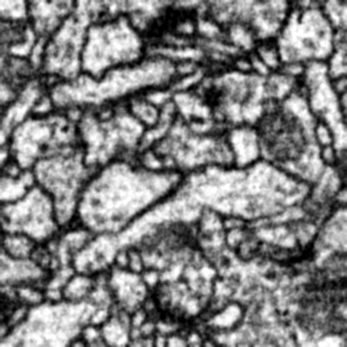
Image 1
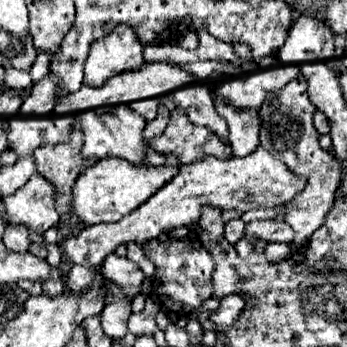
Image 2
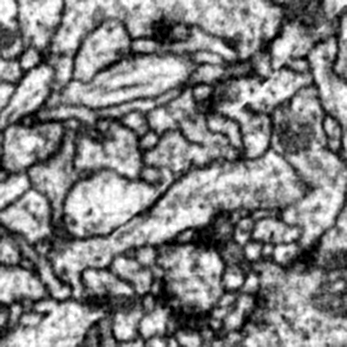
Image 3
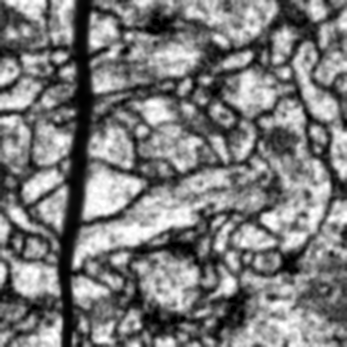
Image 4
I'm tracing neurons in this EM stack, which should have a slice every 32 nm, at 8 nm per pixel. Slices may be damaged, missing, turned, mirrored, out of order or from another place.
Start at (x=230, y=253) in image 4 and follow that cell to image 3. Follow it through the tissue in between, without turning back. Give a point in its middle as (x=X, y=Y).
(x=253, y=251)

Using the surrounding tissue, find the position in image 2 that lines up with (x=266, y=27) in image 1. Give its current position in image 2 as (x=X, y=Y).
(x=268, y=39)

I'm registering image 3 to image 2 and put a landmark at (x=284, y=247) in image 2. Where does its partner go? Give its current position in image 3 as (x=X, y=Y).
(x=294, y=247)

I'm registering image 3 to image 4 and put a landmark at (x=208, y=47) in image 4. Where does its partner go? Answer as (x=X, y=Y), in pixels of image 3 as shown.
(x=209, y=55)

